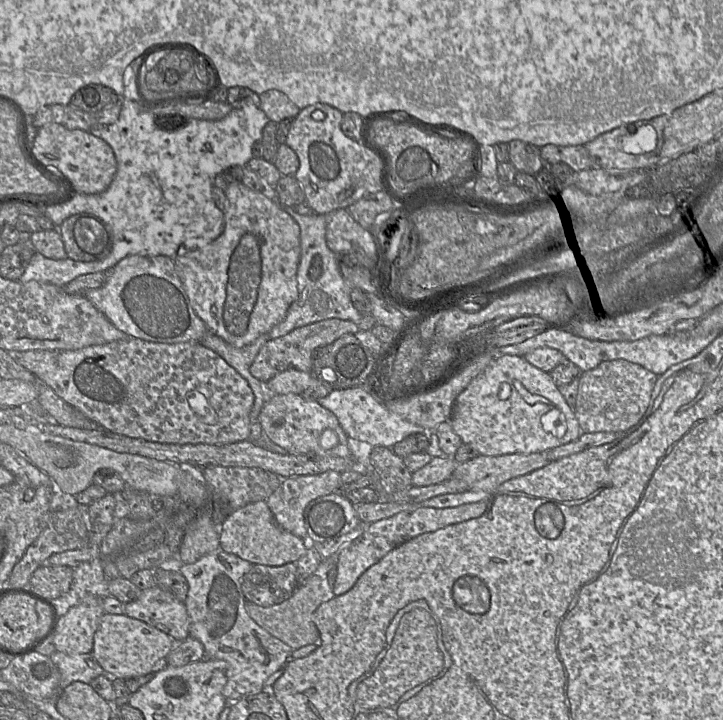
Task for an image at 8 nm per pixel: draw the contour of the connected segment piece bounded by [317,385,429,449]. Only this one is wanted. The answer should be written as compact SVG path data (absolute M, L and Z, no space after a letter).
M366 385L333 389L327 396L317 401L337 417L349 438L368 442L372 446L385 446L392 449L397 442L411 434L429 432L388 410L385 403L376 398Z

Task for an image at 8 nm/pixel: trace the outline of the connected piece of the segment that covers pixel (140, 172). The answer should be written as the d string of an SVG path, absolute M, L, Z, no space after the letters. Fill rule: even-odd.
M122 98L122 109L118 120L110 125L94 125L89 132L104 140L113 150L117 160L117 172L109 187L99 194L77 193L69 202L41 208L55 226L59 226L65 219L75 214L90 214L101 219L111 233L111 249L100 260L83 262L69 257L63 259L46 258L35 251L24 269L19 281L26 283L36 280L50 283L62 288L74 278L99 272L109 271L123 258L130 255L166 256L174 258L185 246L208 244L215 240L223 231L224 214L217 208L212 197L214 177L225 168L231 166L245 167L253 158L253 145L262 139L262 131L270 121L260 107L248 105L232 111L220 120L181 119L176 116L154 116L154 112L143 108L137 101ZM155 119L173 121L163 123L172 125L168 131L158 129Z

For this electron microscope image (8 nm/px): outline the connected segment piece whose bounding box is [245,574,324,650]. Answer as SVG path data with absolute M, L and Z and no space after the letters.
M311 575L304 583L297 586L288 599L279 604L260 606L246 600L246 610L260 627L293 650L316 643L319 641L320 634L313 622L313 613L323 603L324 589L322 587L322 579L320 575Z

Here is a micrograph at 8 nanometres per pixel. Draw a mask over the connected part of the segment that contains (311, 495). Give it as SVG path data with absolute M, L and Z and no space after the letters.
M328 470L313 475L292 476L266 499L273 516L283 529L302 539L308 538L304 522L306 506L316 498L339 491L341 473Z

